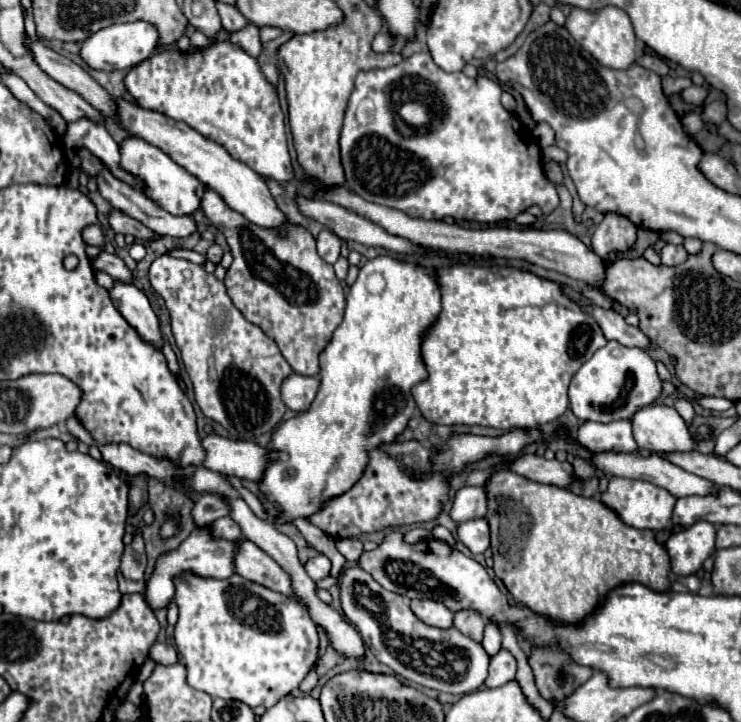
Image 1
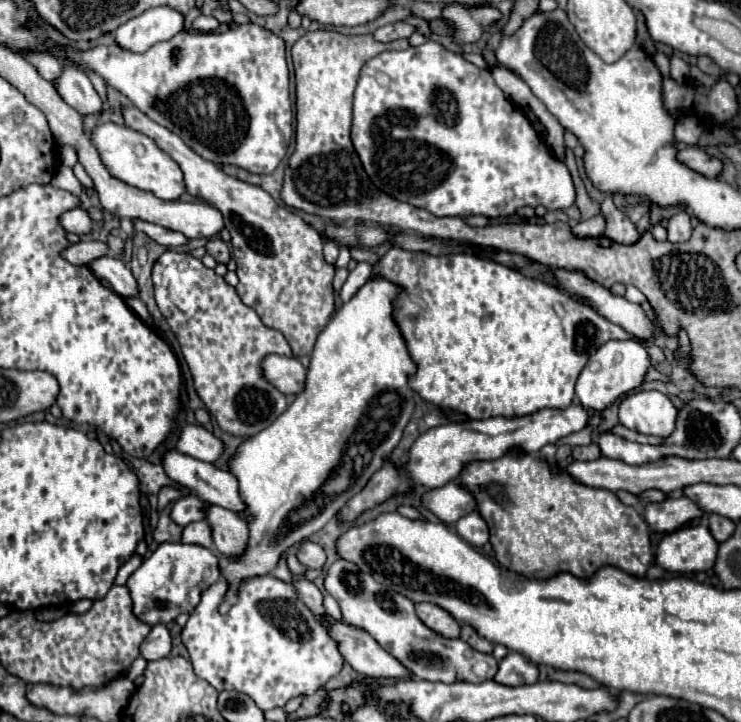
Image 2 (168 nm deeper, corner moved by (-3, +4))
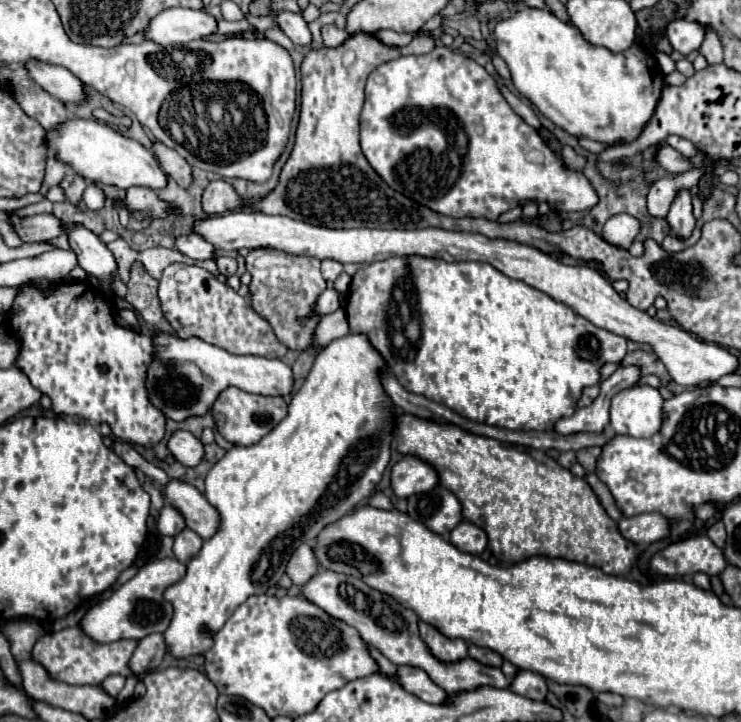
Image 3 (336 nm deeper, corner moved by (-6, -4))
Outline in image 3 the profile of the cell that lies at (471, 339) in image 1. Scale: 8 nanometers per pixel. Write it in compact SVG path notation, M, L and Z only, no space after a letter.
M394 256L388 260L372 262L364 268L360 268L352 276L350 284L350 296L346 302L346 314L350 332L364 332L368 340L374 344L374 348L384 356L388 370L402 382L402 386L414 394L422 394L428 400L434 400L438 404L448 406L456 414L470 418L474 422L508 428L508 430L552 430L552 424L558 418L572 416L576 410L576 402L582 394L584 386L592 386L598 382L598 368L606 362L620 362L626 356L626 338L616 336L604 328L594 326L586 318L578 316L574 310L570 310L566 304L554 302L548 294L520 282L504 276L490 264L482 262L454 262L448 264L444 260L436 258L422 258L422 256Z

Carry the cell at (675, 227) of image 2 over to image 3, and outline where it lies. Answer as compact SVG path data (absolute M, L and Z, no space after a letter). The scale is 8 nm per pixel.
M688 190L680 192L674 198L666 220L668 220L670 230L672 230L674 236L678 236L682 240L688 240L690 238L692 230L696 228L696 218L692 214L692 198L690 198L690 192Z

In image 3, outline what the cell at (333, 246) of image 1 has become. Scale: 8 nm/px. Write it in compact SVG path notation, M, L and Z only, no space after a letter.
M322 260L322 276L324 276L328 282L334 282L340 272L342 272L342 264L340 264L340 262Z

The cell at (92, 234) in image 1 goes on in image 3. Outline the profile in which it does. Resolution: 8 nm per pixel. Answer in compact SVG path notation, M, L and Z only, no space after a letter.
M38 214L18 218L12 216L12 224L22 238L22 242L40 242L40 240L54 240L66 232L66 226L54 214Z

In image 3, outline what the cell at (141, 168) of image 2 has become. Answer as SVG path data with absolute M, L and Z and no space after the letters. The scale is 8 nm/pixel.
M72 118L58 126L56 130L48 132L48 144L54 146L56 156L62 162L68 162L80 176L84 176L90 182L102 182L106 186L116 186L120 190L128 190L130 186L146 186L152 190L160 190L168 186L168 176L160 168L154 154L140 142L122 136L108 124Z

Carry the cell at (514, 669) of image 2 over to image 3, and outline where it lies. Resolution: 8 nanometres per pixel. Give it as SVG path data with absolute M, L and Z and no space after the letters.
M518 670L516 676L510 682L510 690L514 690L516 694L522 694L526 698L532 700L544 700L548 694L548 686L546 686L546 678L528 670Z

